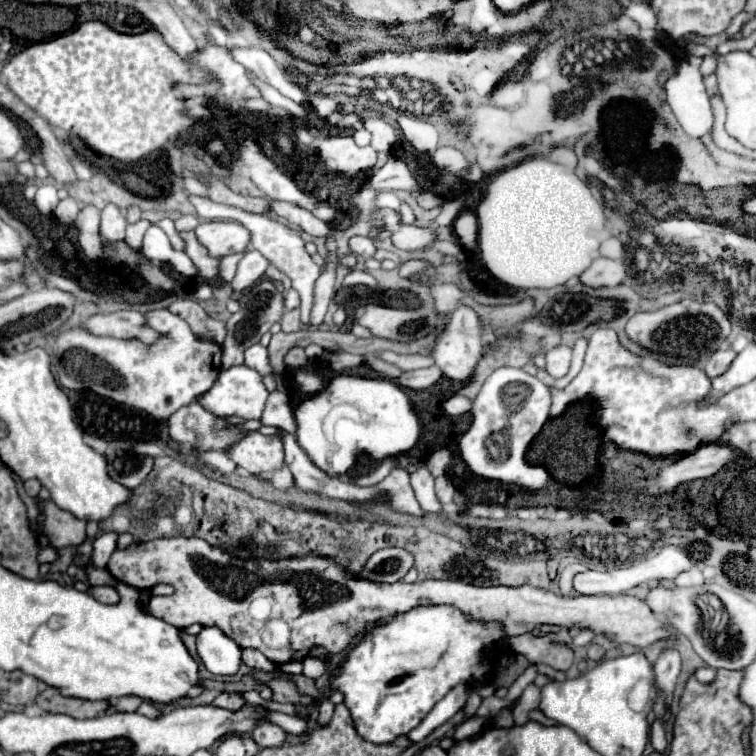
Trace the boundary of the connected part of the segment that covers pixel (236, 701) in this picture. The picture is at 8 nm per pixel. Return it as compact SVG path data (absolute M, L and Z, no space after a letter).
M221 694L221 696L217 696L217 698L213 700L213 706L235 712L235 710L239 710L241 706L245 706L245 700L243 700L241 696L237 696L237 694Z

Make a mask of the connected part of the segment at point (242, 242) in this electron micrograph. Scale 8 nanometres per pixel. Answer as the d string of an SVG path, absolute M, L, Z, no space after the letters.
M231 220L201 222L195 228L195 234L207 246L211 256L241 254L247 250L247 244L251 240L251 232L243 224Z

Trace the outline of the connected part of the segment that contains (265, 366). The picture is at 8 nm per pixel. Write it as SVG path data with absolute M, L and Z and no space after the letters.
M255 344L255 346L247 348L247 350L243 352L243 356L245 356L245 366L257 370L261 376L271 374L271 366L269 366L269 358L267 358L265 346Z

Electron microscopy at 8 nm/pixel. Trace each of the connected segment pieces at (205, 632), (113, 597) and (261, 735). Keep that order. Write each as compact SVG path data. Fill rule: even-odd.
M203 628L197 636L197 654L215 676L233 676L241 666L241 648L217 628Z
M91 586L89 594L103 604L117 604L119 602L119 594L113 586Z
M259 720L259 724L253 728L251 738L257 742L257 746L267 748L267 746L281 746L285 744L285 730L279 728L277 724L269 720Z

